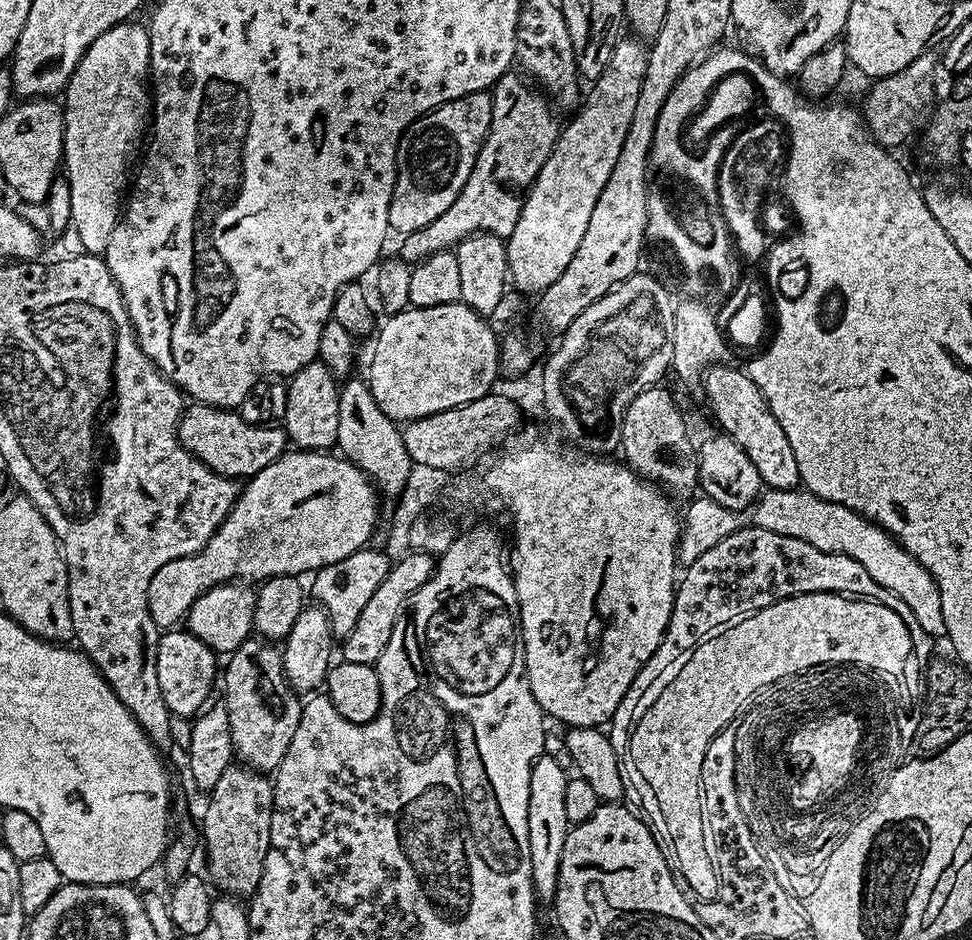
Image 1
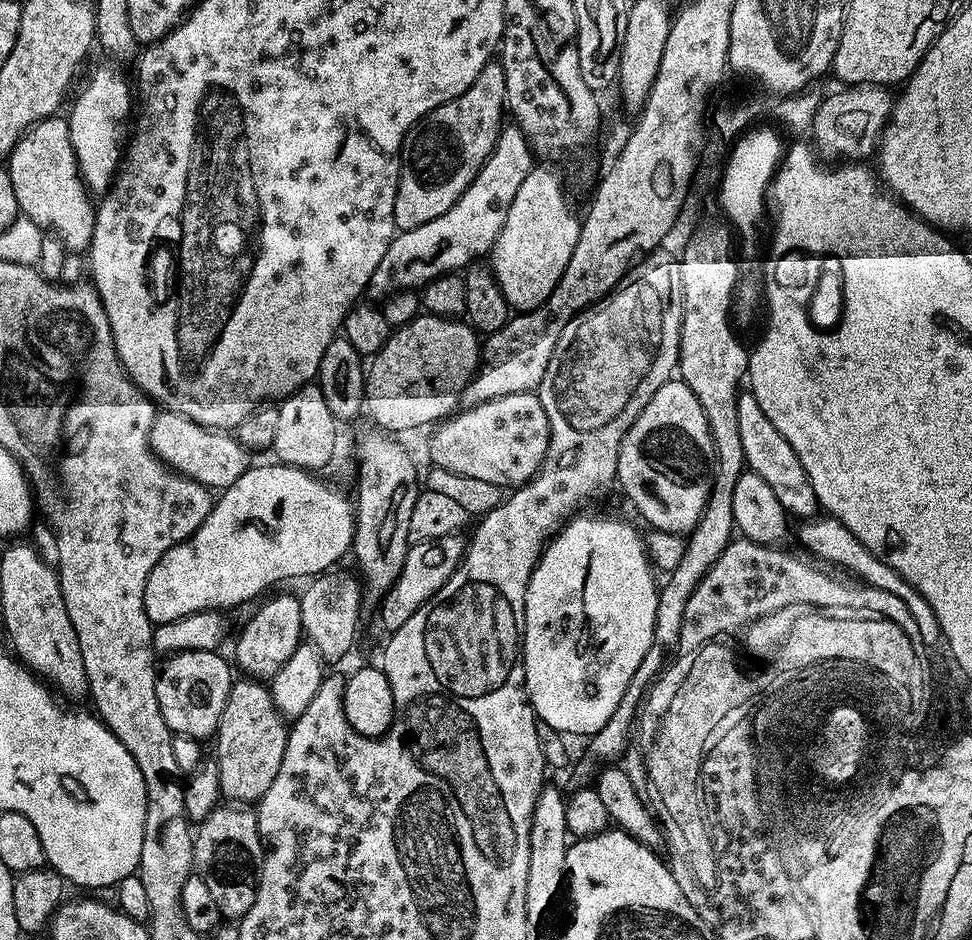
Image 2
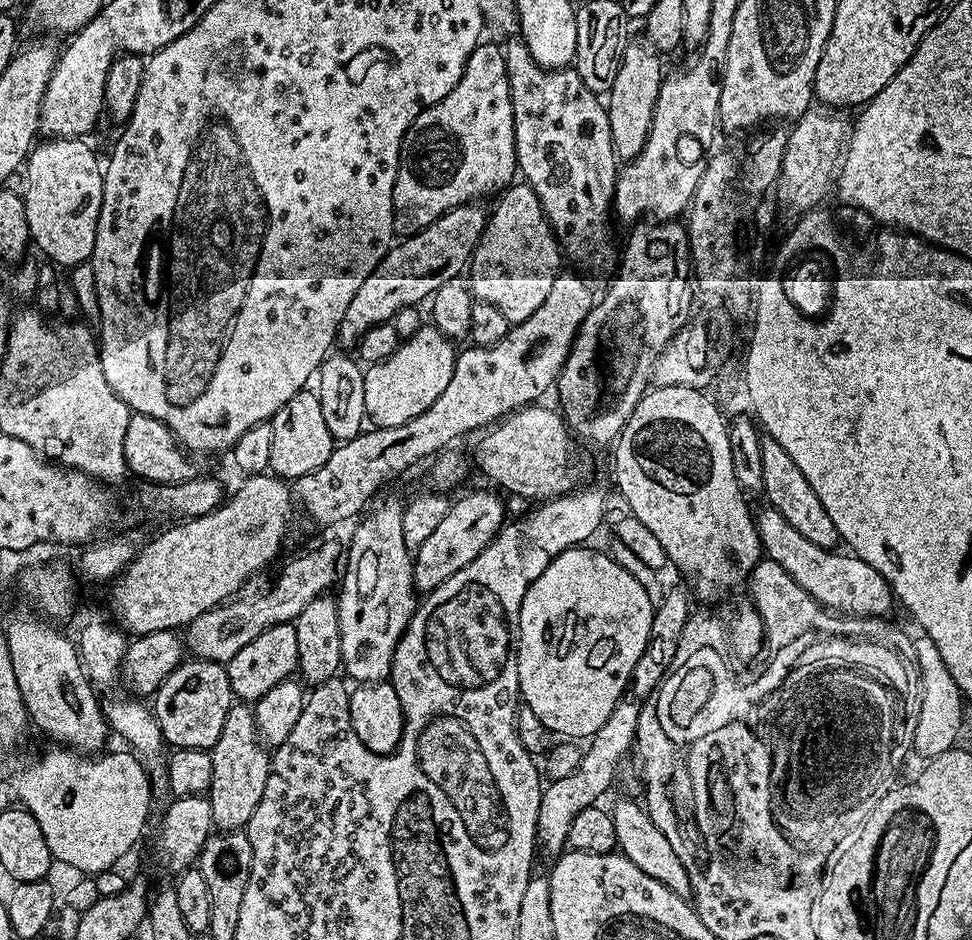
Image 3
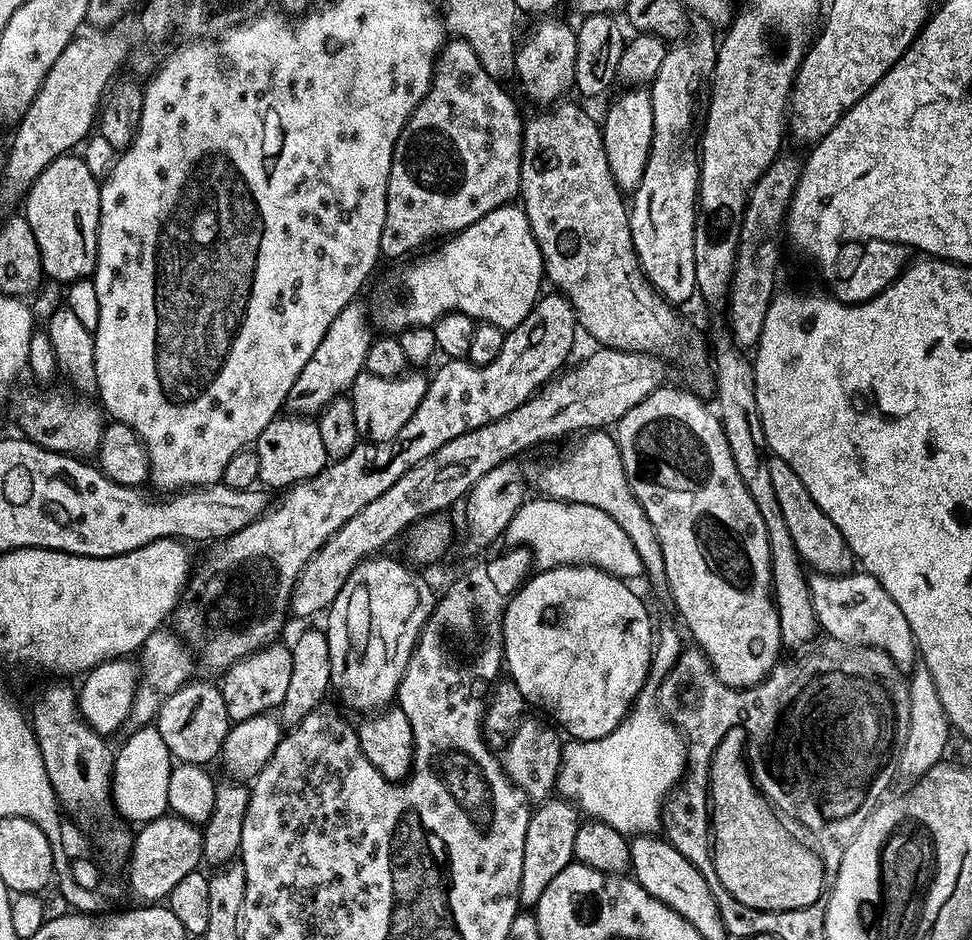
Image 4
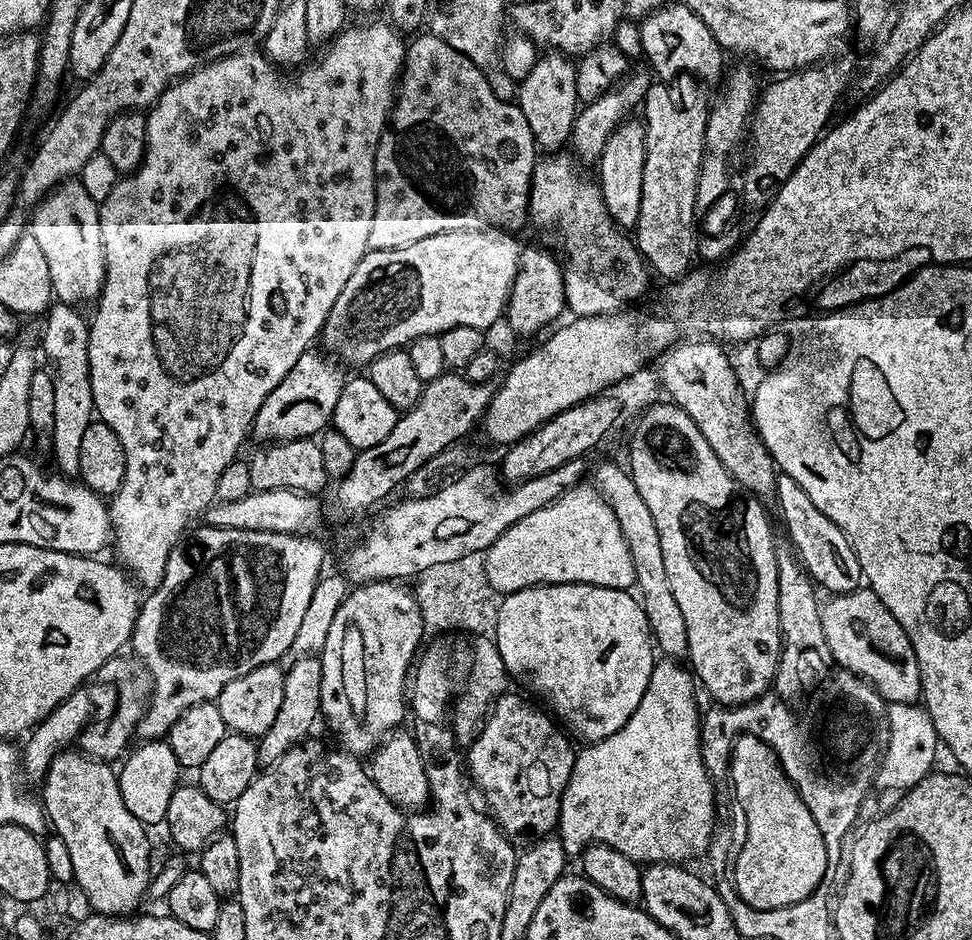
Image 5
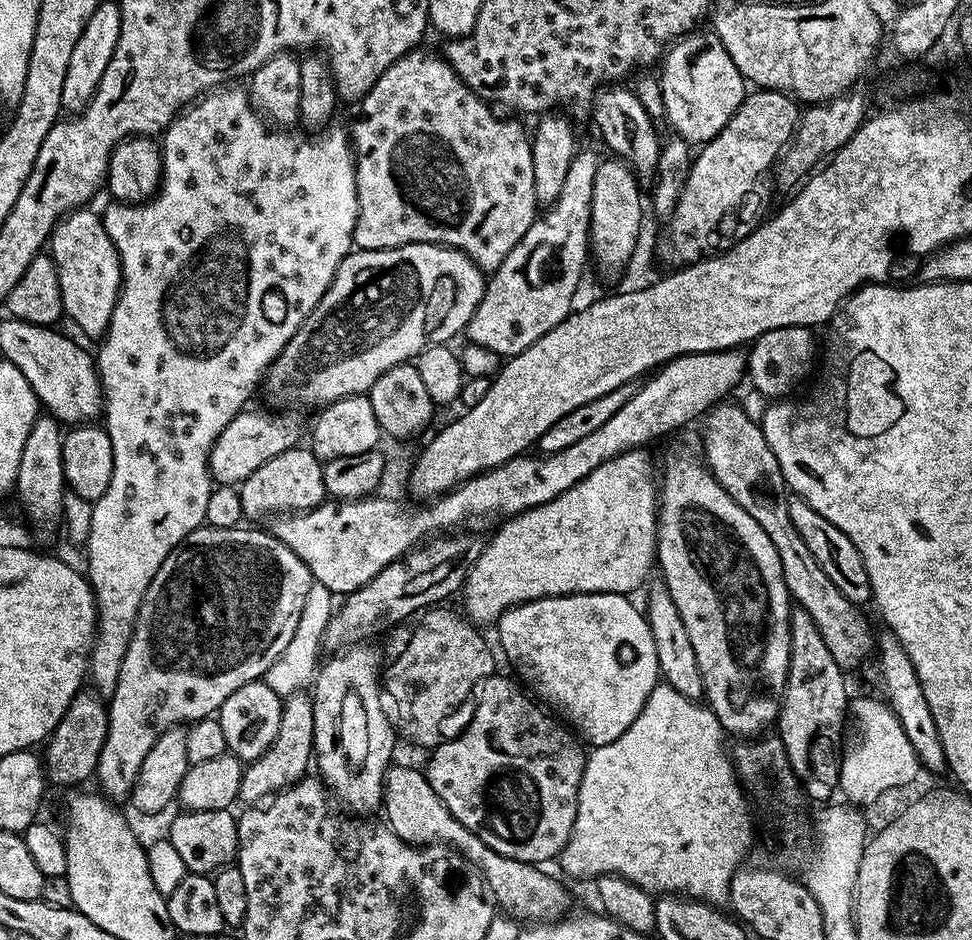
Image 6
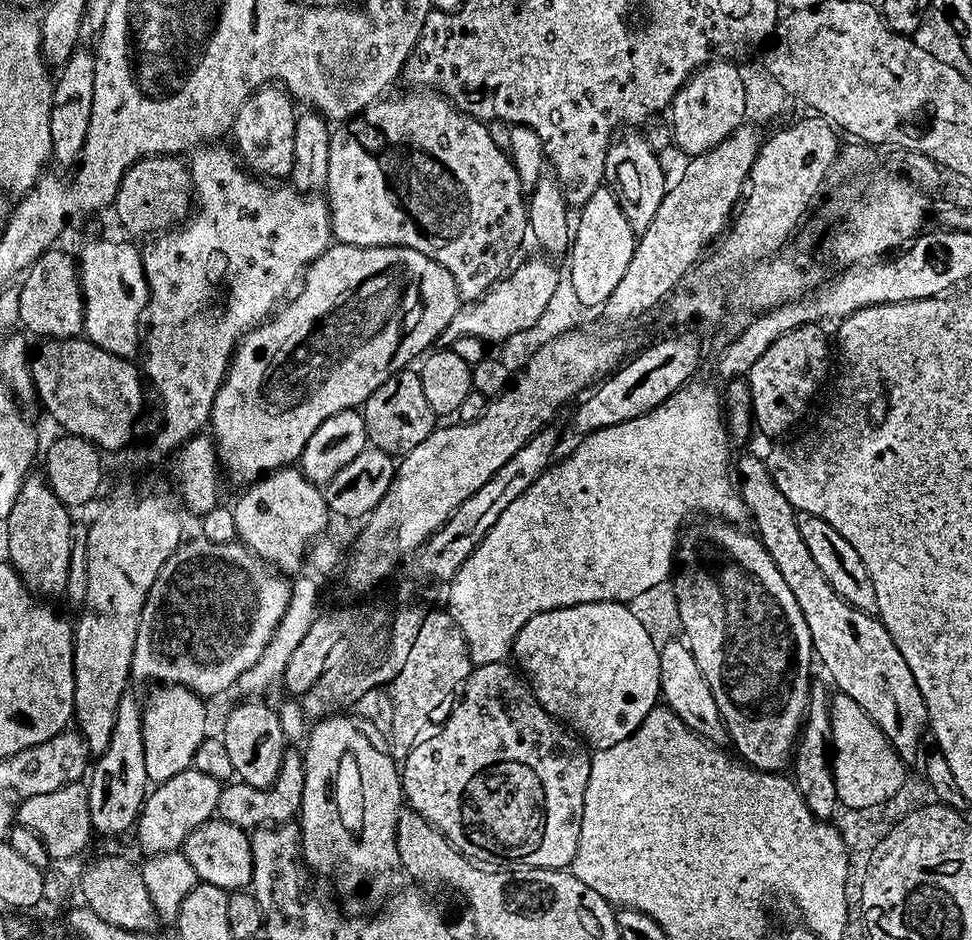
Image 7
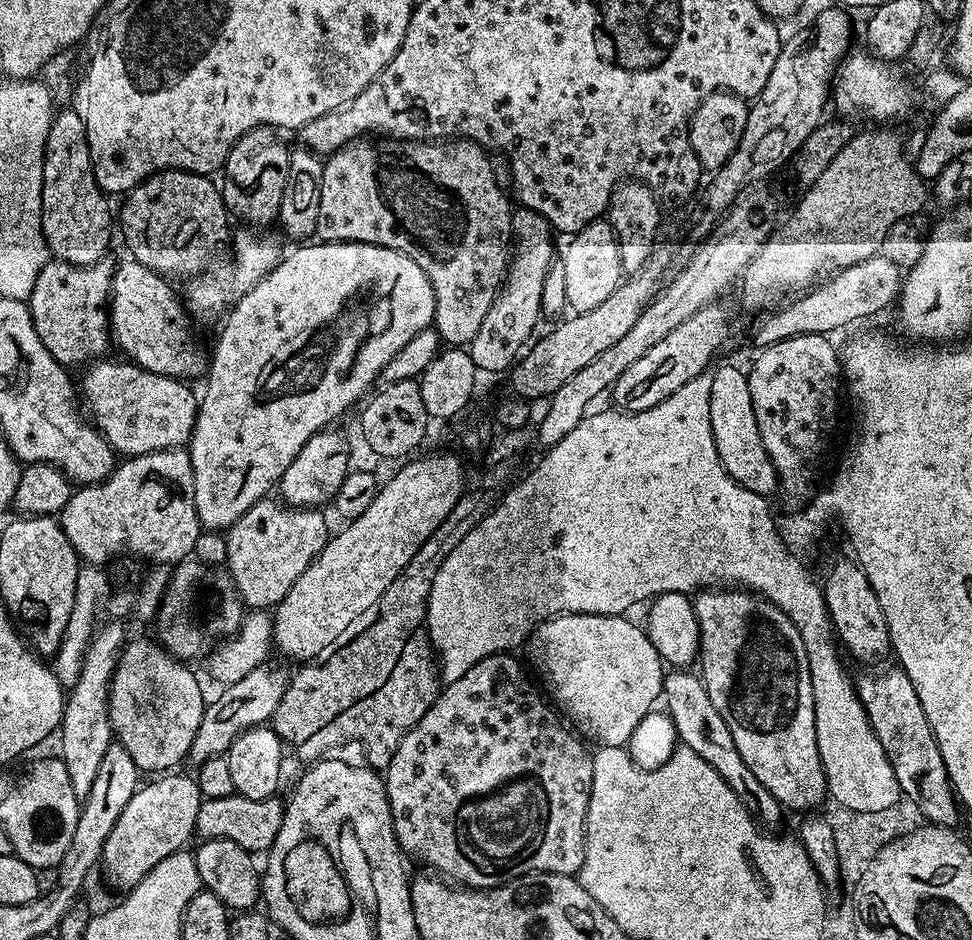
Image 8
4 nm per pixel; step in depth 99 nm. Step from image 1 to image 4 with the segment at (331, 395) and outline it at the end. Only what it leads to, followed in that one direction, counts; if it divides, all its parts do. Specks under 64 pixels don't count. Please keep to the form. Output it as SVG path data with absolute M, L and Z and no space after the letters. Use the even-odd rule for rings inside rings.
M299 414L277 416L270 422L270 426L266 426L266 430L262 430L254 450L258 454L259 483L265 484L265 489L287 490L293 484L314 478L314 474L318 474L330 462L326 446L322 446L319 423Z

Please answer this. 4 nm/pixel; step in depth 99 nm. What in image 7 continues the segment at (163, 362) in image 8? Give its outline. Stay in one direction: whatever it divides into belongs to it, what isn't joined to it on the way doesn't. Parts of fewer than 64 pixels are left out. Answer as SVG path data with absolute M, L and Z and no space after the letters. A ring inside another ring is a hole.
M92 240L78 252L80 292L84 295L83 335L115 356L132 358L142 348L142 317L148 304L144 257L139 247L120 240Z

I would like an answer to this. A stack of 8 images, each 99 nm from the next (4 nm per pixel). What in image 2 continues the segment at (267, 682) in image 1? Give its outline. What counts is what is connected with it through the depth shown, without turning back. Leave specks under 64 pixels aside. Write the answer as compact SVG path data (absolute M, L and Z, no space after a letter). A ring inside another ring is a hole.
M256 678L240 679L233 683L226 698L226 706L222 710L220 724L216 728L214 759L218 766L221 797L228 802L247 805L249 802L259 802L266 794L266 790L270 790L270 782L274 782L274 774L278 774L278 766L282 766L282 754L286 754L289 725L285 716L278 710L272 697L272 689L267 683Z

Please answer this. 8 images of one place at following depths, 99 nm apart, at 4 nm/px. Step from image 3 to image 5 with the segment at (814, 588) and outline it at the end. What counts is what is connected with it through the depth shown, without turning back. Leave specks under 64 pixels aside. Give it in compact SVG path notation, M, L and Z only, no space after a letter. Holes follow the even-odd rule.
M867 586L855 588L852 592L837 592L829 595L821 603L822 634L826 634L826 646L830 650L832 659L841 669L853 672L864 681L868 681L881 698L888 704L915 704L921 699L920 667L918 658L914 654L914 646L906 634L906 630L886 610L886 602L878 598Z

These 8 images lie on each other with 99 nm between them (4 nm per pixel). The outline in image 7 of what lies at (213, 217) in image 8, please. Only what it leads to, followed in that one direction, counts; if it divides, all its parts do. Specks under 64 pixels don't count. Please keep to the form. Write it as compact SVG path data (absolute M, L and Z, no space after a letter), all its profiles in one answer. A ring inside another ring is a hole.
M179 155L147 156L134 162L118 186L114 213L128 232L159 234L189 219L194 208L194 189L189 165Z

